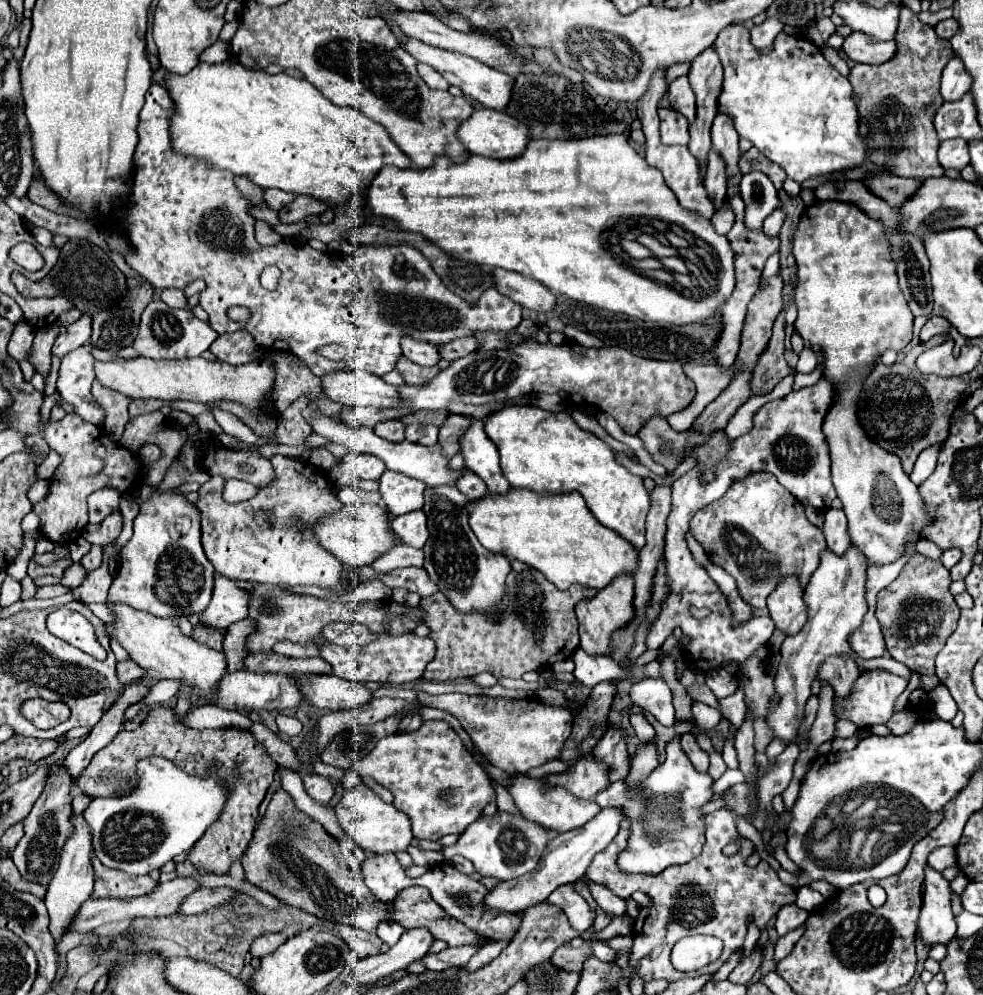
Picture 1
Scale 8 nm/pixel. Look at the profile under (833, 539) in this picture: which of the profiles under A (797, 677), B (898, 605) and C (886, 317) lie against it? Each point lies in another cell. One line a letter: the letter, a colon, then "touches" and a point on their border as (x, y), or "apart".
A: touches (836, 554)
B: apart
C: touches (847, 525)

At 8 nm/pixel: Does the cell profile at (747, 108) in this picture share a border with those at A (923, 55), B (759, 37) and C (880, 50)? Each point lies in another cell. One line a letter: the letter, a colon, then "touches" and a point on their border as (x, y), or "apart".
A: touches (854, 98)
B: touches (751, 42)
C: apart

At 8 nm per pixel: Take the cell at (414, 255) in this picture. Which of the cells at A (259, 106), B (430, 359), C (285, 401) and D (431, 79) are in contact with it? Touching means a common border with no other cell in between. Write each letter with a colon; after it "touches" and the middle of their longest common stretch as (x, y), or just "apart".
A: touches (189, 155)
B: touches (415, 340)
C: touches (281, 351)
D: apart

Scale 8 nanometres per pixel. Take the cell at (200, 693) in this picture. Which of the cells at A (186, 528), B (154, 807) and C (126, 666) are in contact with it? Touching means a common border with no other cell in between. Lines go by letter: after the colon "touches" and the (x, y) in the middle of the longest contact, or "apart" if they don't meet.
A: touches (142, 610)
B: apart
C: touches (137, 664)

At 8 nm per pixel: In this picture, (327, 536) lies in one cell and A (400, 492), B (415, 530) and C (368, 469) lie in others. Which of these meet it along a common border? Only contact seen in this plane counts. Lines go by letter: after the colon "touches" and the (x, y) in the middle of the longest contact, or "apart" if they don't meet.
A: touches (388, 510)
B: touches (394, 531)
C: apart

